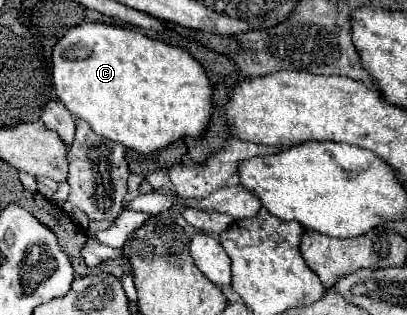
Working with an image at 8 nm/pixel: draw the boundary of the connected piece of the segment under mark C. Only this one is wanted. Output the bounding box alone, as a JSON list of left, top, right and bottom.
[53,22,211,154]

